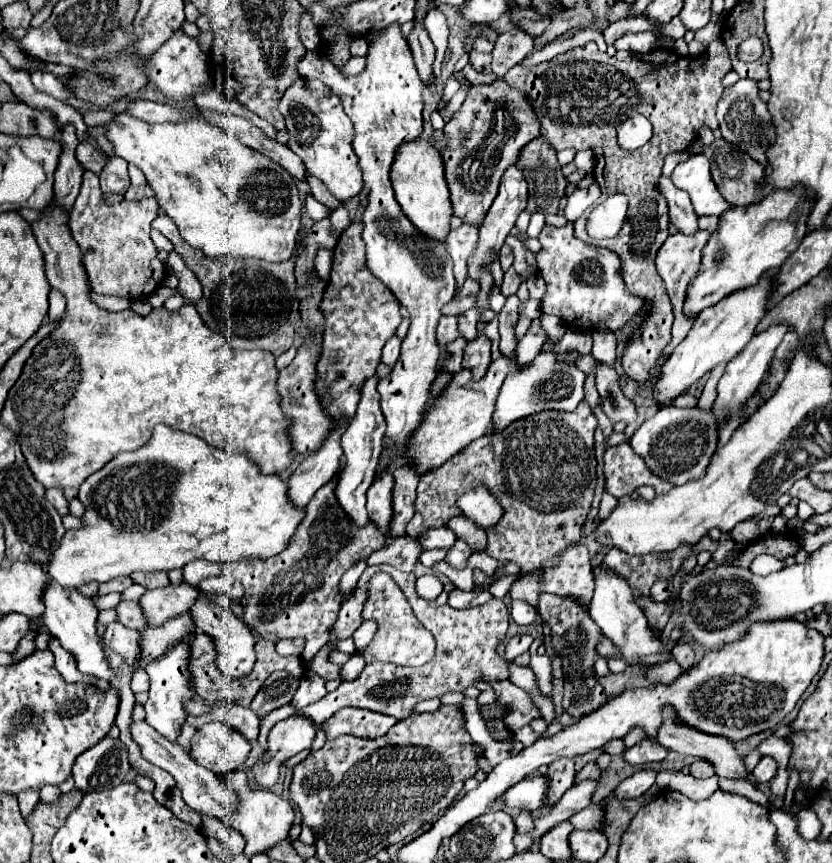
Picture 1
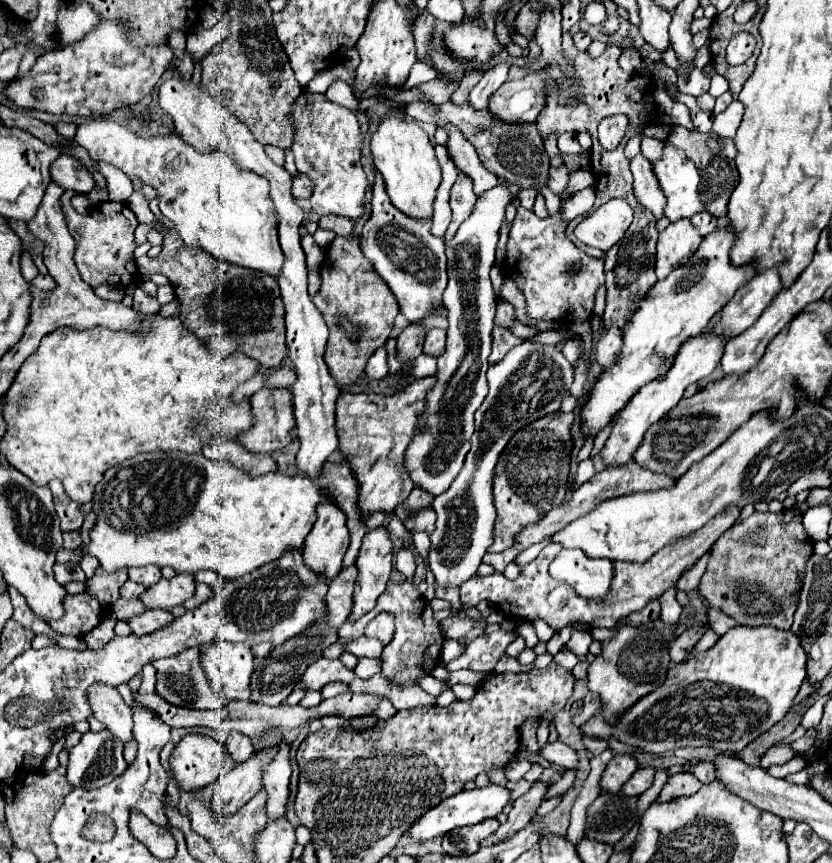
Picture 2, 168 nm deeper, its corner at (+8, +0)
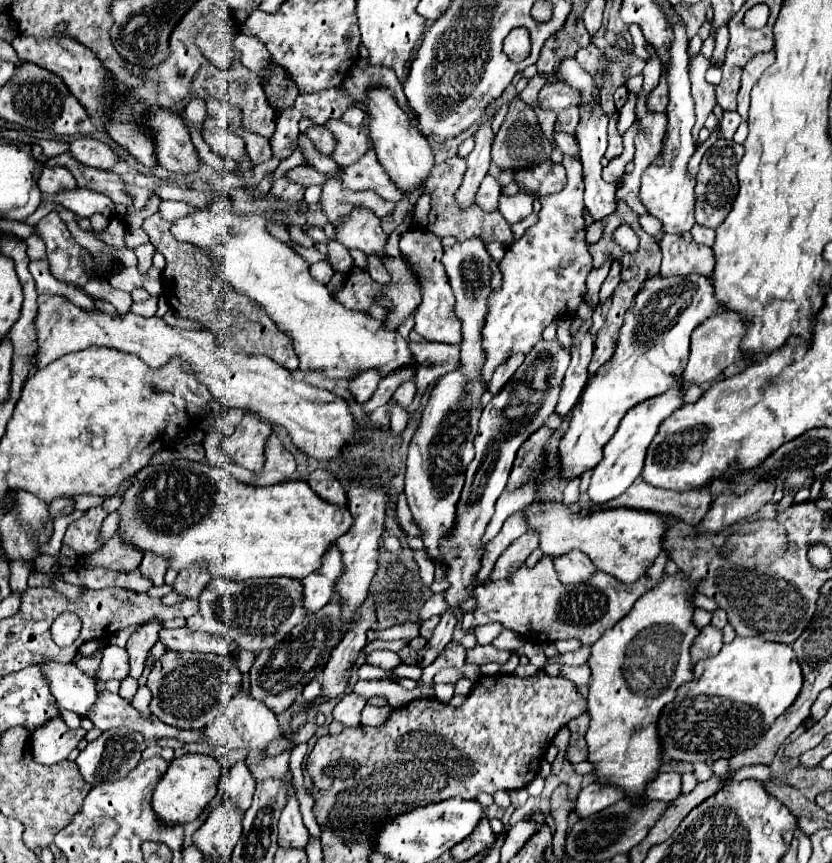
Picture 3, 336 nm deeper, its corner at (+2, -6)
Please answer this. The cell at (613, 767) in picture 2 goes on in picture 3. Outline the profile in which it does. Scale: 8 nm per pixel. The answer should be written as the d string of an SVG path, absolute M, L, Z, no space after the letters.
M596 782L584 786L576 798L576 806L574 812L580 818L588 818L590 814L596 814L608 806L612 806L614 802L618 802L620 798L624 798L620 788L612 788L612 786L600 786Z

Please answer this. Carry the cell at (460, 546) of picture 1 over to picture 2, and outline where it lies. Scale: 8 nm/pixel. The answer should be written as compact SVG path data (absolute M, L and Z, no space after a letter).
M522 342L520 346L510 350L500 362L490 364L490 368L488 368L488 388L490 390L488 390L488 396L484 398L482 406L476 412L476 430L472 434L472 448L466 456L466 464L462 468L462 472L456 476L456 480L452 482L452 486L448 488L448 492L440 494L434 500L434 510L438 514L438 520L436 520L436 530L430 536L430 540L432 540L430 570L436 576L438 584L460 586L464 580L468 580L470 576L476 574L476 570L482 562L482 556L486 554L488 546L494 540L494 524L496 524L496 506L494 506L494 496L492 496L494 464L498 462L500 452L504 450L510 436L518 428L522 428L546 414L560 412L562 400L566 396L570 396L572 382L574 382L572 364L562 356L562 352L558 352L554 346L548 346L548 344Z

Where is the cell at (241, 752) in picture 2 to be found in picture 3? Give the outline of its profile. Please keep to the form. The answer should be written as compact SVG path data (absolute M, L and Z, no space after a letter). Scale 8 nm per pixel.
M238 762L230 770L230 780L226 786L226 798L244 814L252 804L254 786L256 786L256 782L254 782L246 762Z

